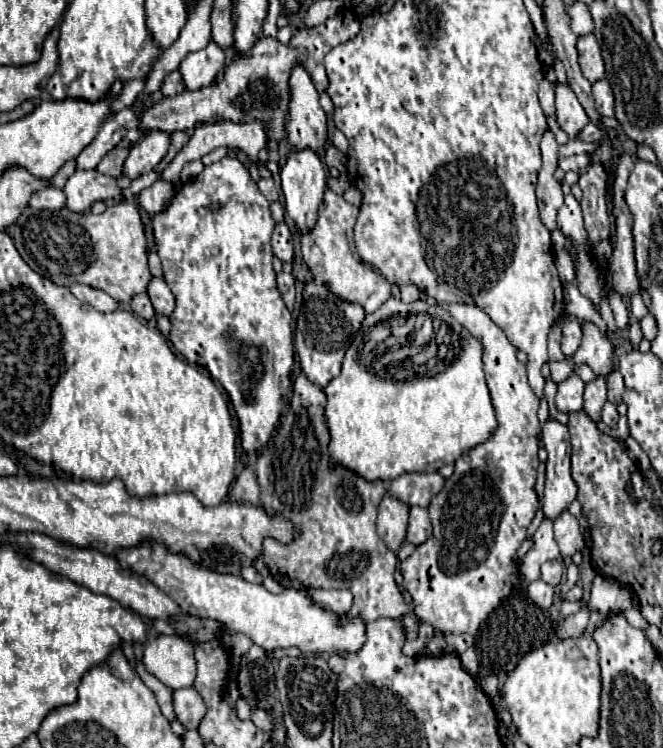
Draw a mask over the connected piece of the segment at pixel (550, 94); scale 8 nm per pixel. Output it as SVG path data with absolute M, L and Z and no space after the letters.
M543 78L541 86L539 86L539 102L541 102L545 114L549 118L555 118L555 90L547 78Z

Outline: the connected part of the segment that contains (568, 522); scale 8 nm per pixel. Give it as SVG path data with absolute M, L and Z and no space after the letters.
M563 512L557 520L555 520L555 540L559 544L561 550L561 558L573 556L575 552L579 552L585 542L583 542L583 534L579 530L577 518L571 516L569 512Z

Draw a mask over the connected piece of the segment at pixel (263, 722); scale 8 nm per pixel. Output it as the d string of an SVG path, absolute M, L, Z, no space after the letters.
M251 710L251 722L261 728L263 732L271 732L273 730L273 722L269 718L269 714L265 710Z

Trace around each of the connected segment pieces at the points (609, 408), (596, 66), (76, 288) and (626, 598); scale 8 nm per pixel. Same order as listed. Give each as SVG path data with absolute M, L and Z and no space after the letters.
M607 402L607 404L603 406L603 414L601 414L601 420L603 420L603 422L609 426L609 428L615 428L615 426L617 426L619 414L617 414L617 408L615 408L615 404Z
M593 34L581 36L579 42L577 42L577 50L579 50L579 64L581 64L585 78L589 82L601 80L605 76L605 66L603 66L601 48L597 46L595 36Z
M73 284L73 286L69 286L69 290L81 302L91 304L99 312L115 312L119 308L119 302L115 298L111 298L109 294L105 294L103 290L95 290L95 288L89 288L89 286L83 286L83 284Z
M601 574L593 578L593 590L587 602L589 610L599 610L603 614L617 614L631 608L633 604L635 600L629 588L621 586L611 578L603 578Z

